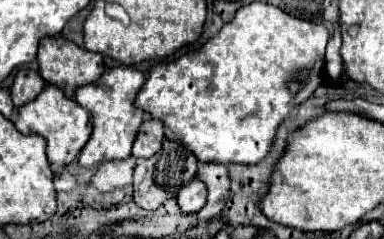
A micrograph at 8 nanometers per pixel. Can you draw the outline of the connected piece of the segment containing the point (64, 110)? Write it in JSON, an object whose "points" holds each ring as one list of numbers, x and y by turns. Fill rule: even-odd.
{"points":[[46,86,42,90,42,94,38,94,38,98,34,98,34,102,28,102,26,106,18,108,16,128,22,134,42,136,48,142,48,148,46,148,48,162,58,164,58,166,68,166,70,162,74,162,92,134,90,114,82,106,78,106,76,100,66,98,62,94,62,90,58,90,56,86]]}

